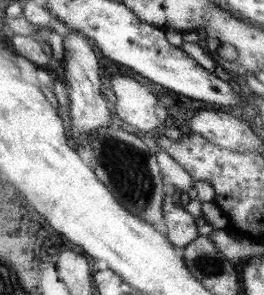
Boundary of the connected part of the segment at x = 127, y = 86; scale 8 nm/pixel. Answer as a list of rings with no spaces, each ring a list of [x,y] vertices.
[[[114,75],[108,88],[115,97],[114,113],[118,119],[135,127],[139,134],[150,131],[158,126],[156,117],[156,96],[148,88],[130,77]]]

